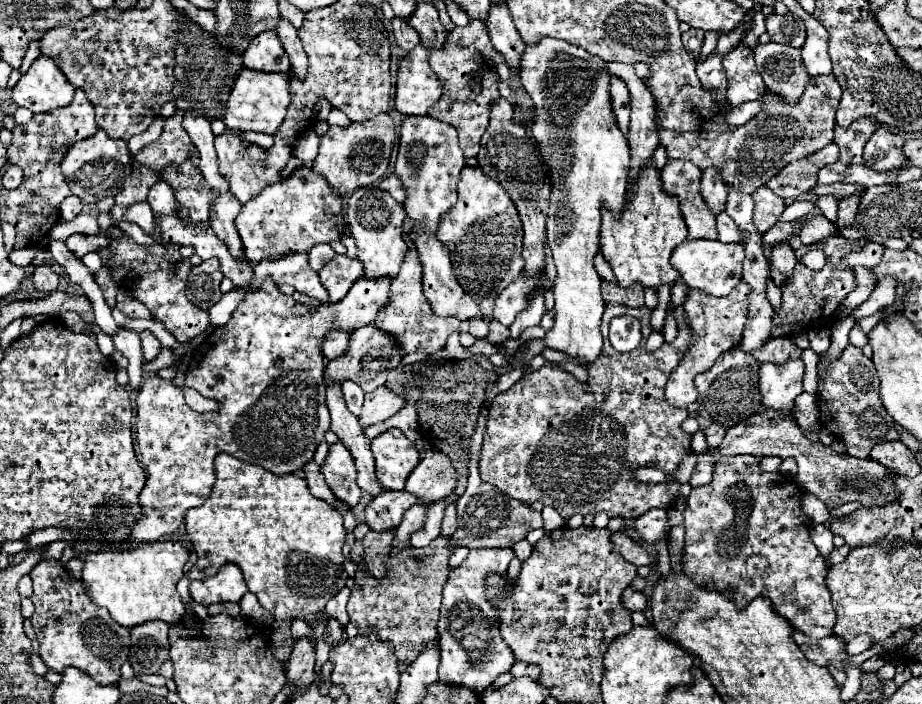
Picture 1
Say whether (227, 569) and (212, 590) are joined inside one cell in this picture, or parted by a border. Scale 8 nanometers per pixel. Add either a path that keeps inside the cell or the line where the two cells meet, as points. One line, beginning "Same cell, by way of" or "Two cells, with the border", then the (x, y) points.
Same cell, by way of (221, 588)

